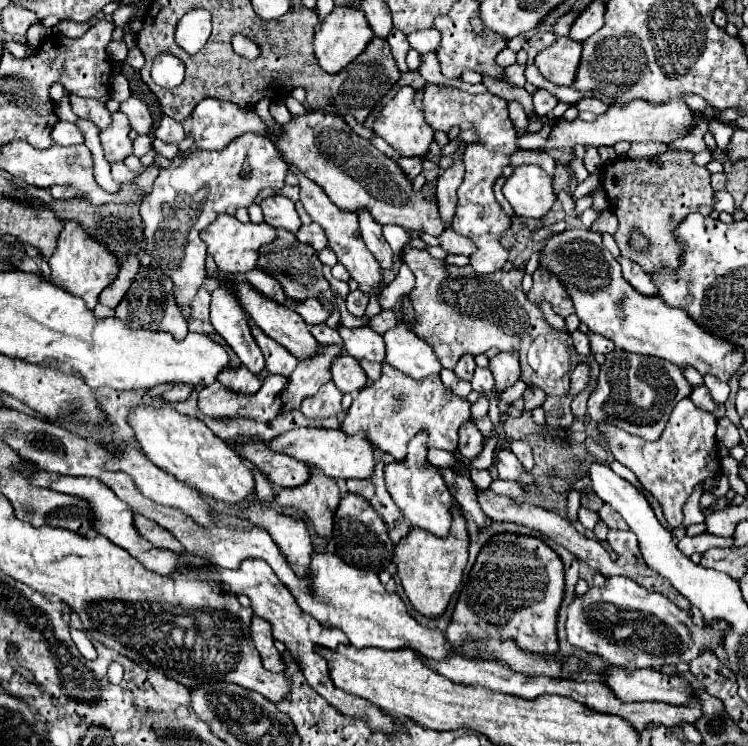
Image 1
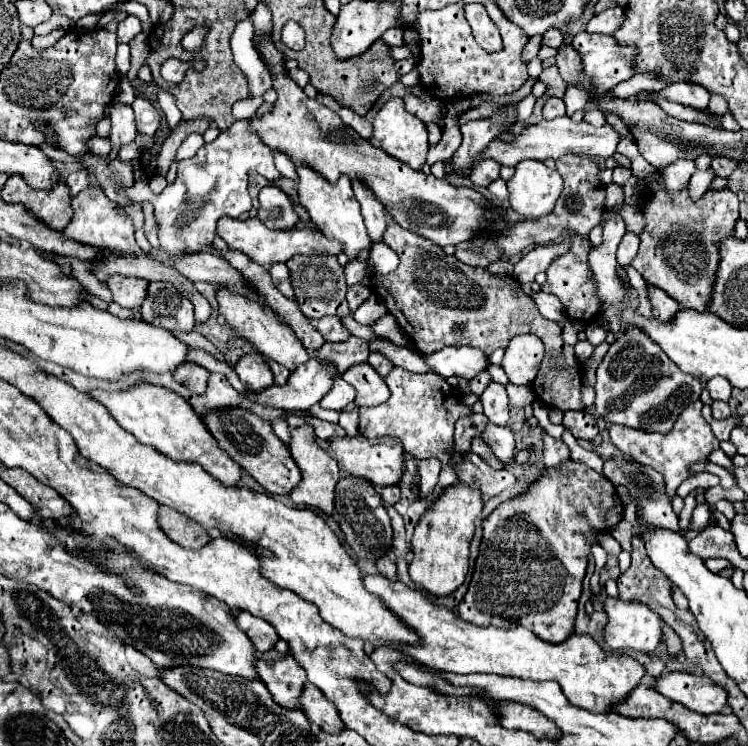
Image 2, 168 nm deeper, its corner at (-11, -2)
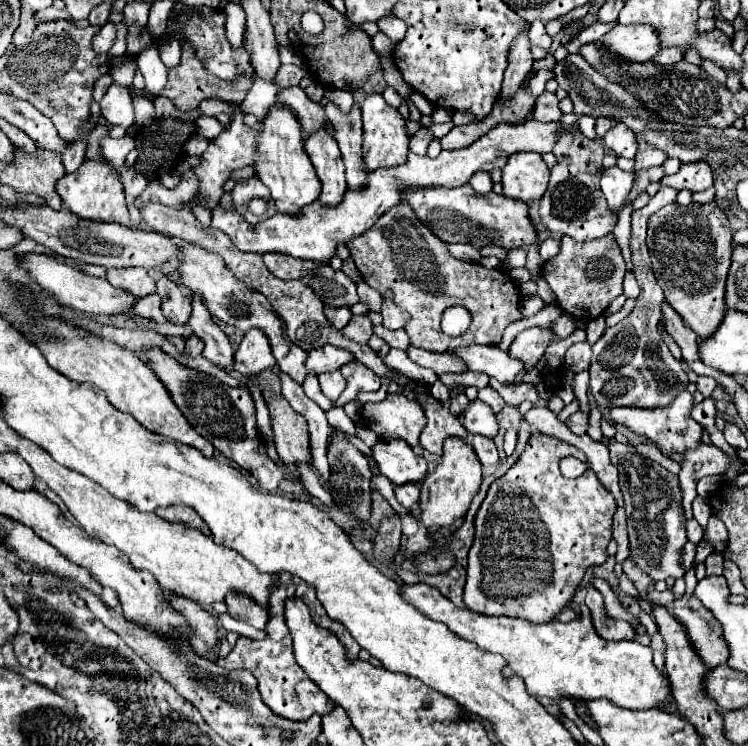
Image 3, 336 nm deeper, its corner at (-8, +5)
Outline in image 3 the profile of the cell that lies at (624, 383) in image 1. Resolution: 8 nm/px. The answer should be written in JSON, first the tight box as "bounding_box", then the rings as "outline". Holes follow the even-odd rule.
{"bounding_box":[590,187,688,408],"outline":[[[661,187],[652,200],[643,208],[633,211],[631,216],[632,262],[634,262],[634,276],[640,284],[640,296],[636,298],[634,310],[620,320],[616,326],[608,328],[602,338],[592,346],[592,366],[590,366],[590,392],[596,398],[600,408],[614,408],[614,406],[638,406],[638,408],[660,408],[668,406],[678,392],[686,390],[688,376],[684,374],[680,362],[672,356],[670,348],[664,344],[662,336],[658,334],[660,322],[660,306],[664,302],[664,294],[654,278],[646,236],[648,216],[658,212],[662,206],[674,202],[676,190]]]}

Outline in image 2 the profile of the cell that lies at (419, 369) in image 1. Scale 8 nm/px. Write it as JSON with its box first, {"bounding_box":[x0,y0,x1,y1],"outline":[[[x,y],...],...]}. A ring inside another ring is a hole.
{"bounding_box":[423,347,489,379],"outline":[[[445,347],[423,357],[427,367],[441,377],[467,377],[473,379],[477,373],[485,371],[489,359],[473,347]]]}

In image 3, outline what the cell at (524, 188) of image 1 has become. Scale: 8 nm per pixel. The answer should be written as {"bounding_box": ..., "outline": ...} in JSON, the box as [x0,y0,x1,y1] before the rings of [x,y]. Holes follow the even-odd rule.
{"bounding_box":[502,152,550,202],"outline":[[[518,152],[512,154],[502,168],[502,186],[504,196],[534,202],[540,200],[548,188],[550,168],[536,152]]]}

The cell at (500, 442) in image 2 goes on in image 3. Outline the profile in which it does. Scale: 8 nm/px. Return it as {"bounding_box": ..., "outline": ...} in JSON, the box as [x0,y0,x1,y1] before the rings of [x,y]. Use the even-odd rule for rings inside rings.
{"bounding_box":[460,400,498,438],"outline":[[[480,400],[468,402],[468,406],[460,414],[460,420],[470,434],[482,434],[488,438],[494,438],[498,434],[498,422],[494,412],[490,412],[490,408]]]}

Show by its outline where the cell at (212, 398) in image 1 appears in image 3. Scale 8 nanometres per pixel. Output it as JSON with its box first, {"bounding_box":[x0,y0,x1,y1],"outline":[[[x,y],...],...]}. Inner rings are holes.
{"bounding_box":[306,346,354,374],"outline":[[[322,346],[322,348],[316,348],[310,352],[306,366],[308,366],[308,370],[322,374],[322,372],[334,372],[334,370],[342,368],[342,364],[348,364],[352,360],[354,360],[354,356],[348,350],[342,350],[336,346]]]}

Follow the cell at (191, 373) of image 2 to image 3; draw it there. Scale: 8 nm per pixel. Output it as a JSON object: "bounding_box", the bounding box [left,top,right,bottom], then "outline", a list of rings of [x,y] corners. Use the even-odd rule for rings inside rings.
{"bounding_box":[186,334,204,358],"outline":[[[190,334],[190,336],[186,338],[186,354],[188,354],[190,358],[200,356],[202,348],[204,348],[204,342],[202,342],[202,340],[200,340],[196,334]]]}

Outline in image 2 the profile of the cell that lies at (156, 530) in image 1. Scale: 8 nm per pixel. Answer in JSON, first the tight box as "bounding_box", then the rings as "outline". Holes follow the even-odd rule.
{"bounding_box":[159,507,209,549],"outline":[[[171,507],[159,509],[159,527],[169,539],[173,539],[173,543],[185,549],[201,549],[209,541],[203,533],[203,527],[195,527],[195,521],[189,521],[185,515],[179,515]]]}

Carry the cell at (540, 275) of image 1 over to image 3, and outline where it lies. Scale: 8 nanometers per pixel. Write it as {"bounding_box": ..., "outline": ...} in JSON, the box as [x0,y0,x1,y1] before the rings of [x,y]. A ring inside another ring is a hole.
{"bounding_box":[542,234,624,322],"outline":[[[612,234],[608,236],[602,236],[602,238],[596,238],[596,240],[590,240],[590,242],[576,242],[568,236],[562,238],[562,244],[560,244],[560,254],[554,256],[552,260],[544,262],[542,266],[542,278],[550,284],[552,292],[556,294],[556,302],[560,304],[560,308],[570,314],[572,318],[580,320],[580,322],[590,322],[594,318],[598,318],[614,298],[618,298],[622,294],[622,280],[624,280],[624,260],[622,260],[622,254],[620,254],[620,248],[614,240]],[[592,258],[610,258],[616,266],[614,274],[606,280],[588,280],[584,276],[584,270],[586,270],[586,264],[592,260]]]}

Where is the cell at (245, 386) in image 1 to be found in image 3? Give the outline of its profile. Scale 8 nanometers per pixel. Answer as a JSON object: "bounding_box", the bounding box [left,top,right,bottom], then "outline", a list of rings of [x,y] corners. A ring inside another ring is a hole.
{"bounding_box":[234,328,276,374],"outline":[[[252,328],[252,332],[246,332],[234,356],[234,368],[240,374],[258,374],[274,366],[276,366],[276,360],[272,356],[272,350],[264,332],[260,332],[258,328]]]}

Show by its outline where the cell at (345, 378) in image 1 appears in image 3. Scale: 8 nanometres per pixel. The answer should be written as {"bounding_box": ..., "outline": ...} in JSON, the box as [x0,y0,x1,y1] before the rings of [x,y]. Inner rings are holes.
{"bounding_box":[334,360,380,406],"outline":[[[358,360],[344,364],[340,368],[342,376],[346,378],[346,390],[344,394],[340,394],[340,398],[334,402],[334,406],[344,406],[350,400],[356,400],[356,396],[360,392],[376,392],[380,388],[380,378],[364,364],[360,364]]]}

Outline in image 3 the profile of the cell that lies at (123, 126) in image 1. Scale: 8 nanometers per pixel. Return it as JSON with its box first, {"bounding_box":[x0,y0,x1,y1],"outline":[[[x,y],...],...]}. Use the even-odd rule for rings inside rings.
{"bounding_box":[100,82,134,128],"outline":[[[112,82],[100,100],[102,116],[110,124],[118,124],[122,128],[130,128],[134,124],[134,108],[132,108],[132,96],[126,86],[120,86]]]}

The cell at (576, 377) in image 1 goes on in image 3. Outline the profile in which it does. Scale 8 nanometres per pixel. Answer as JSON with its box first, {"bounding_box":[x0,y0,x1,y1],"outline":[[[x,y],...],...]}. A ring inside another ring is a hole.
{"bounding_box":[566,412,588,434],"outline":[[[576,412],[566,420],[566,426],[574,432],[574,434],[586,434],[588,430],[588,414],[584,412]]]}

